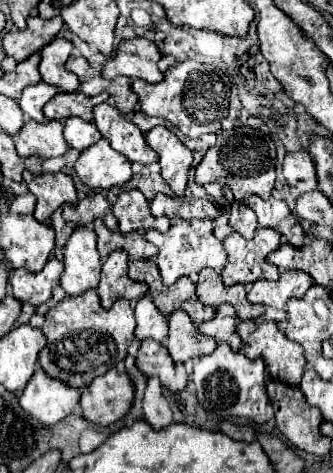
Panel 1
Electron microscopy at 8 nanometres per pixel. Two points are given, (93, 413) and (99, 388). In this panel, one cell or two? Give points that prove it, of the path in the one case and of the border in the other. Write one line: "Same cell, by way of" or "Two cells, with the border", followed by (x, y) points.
Same cell, by way of (99, 401)

